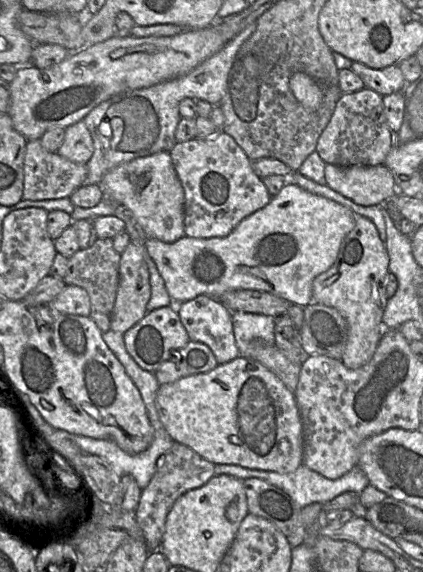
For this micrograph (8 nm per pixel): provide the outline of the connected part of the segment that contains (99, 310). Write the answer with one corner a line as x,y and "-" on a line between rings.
98,238
94,244
79,249
68,258
67,270
63,277
66,285
85,289
90,298
90,317
102,333
110,330
111,313
114,308
119,284
120,255
113,246
112,238

